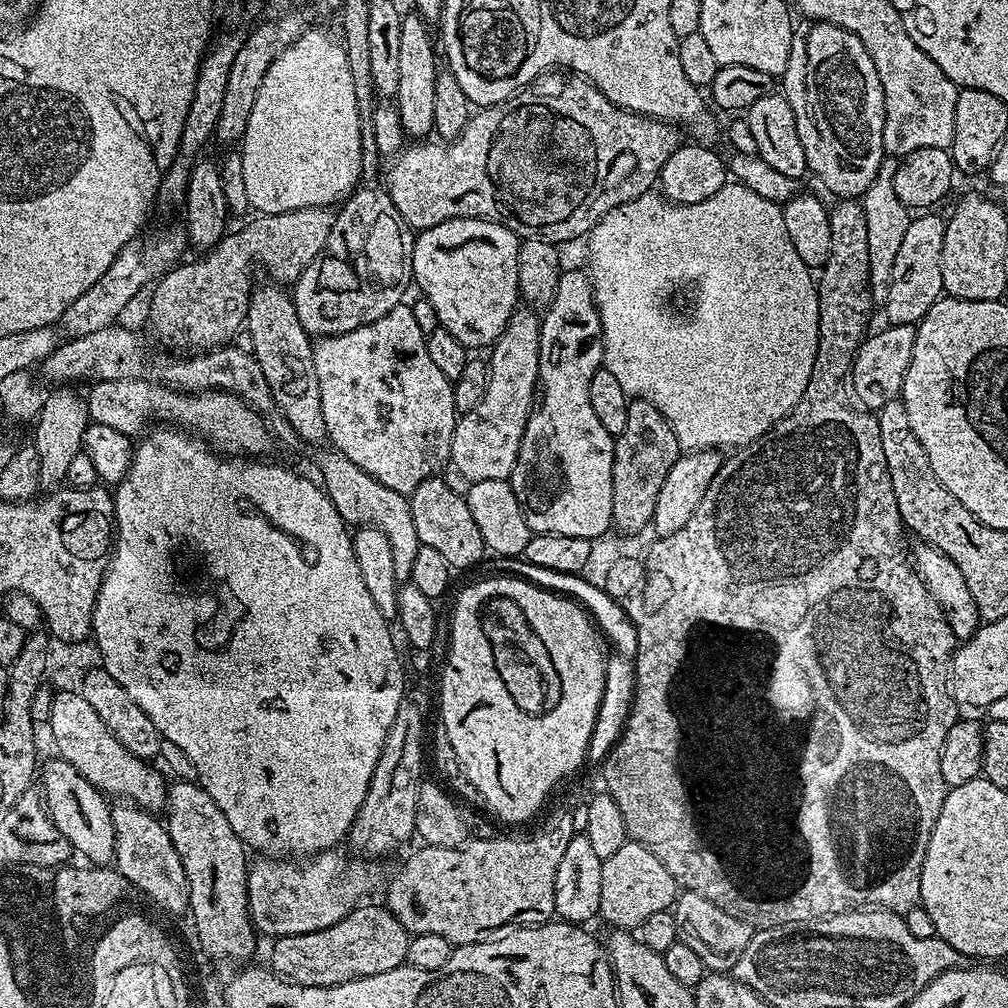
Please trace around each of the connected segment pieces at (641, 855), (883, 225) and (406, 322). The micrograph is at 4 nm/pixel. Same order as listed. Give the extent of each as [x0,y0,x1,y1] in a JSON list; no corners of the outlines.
[[599,842,678,930],[862,158,910,302],[312,303,458,494]]

